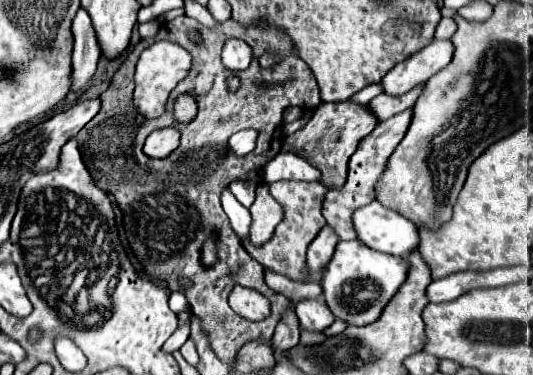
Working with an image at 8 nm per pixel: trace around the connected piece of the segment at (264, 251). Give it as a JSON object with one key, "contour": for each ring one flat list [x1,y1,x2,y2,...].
{"contour":[[278,181,270,185,270,193,276,201,284,205,284,219,276,225,274,237,266,241,264,245,256,247,250,243,250,239,244,239,242,245,250,256,258,261,265,270,286,275,294,281,310,281,310,273,306,266,306,249,312,239,318,235,318,229,326,225,322,217,322,201,326,189,320,187,320,183,304,183,304,181]]}

